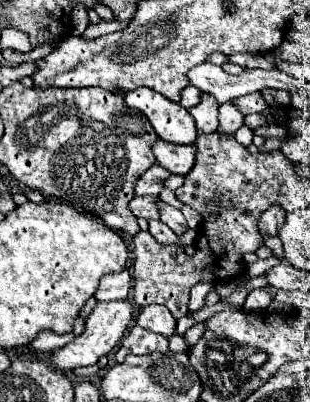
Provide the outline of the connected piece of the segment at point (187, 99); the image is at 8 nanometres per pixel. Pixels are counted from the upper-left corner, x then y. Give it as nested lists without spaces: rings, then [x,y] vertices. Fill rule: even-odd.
[[[186,86],[186,88],[182,90],[182,100],[180,100],[180,104],[182,104],[184,108],[192,108],[192,106],[196,106],[196,104],[200,102],[200,96],[202,96],[202,92],[200,92],[198,88]]]

